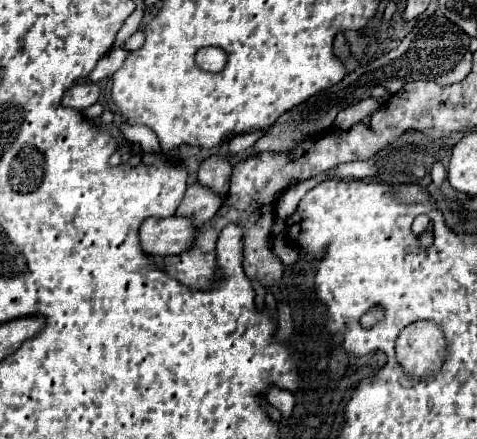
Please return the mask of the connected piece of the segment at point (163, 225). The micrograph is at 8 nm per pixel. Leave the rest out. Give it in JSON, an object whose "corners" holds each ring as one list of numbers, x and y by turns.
{"corners":[[149,217,139,227,141,249,147,255,177,255,193,245,195,229,189,219,183,217,167,217,155,219]]}

